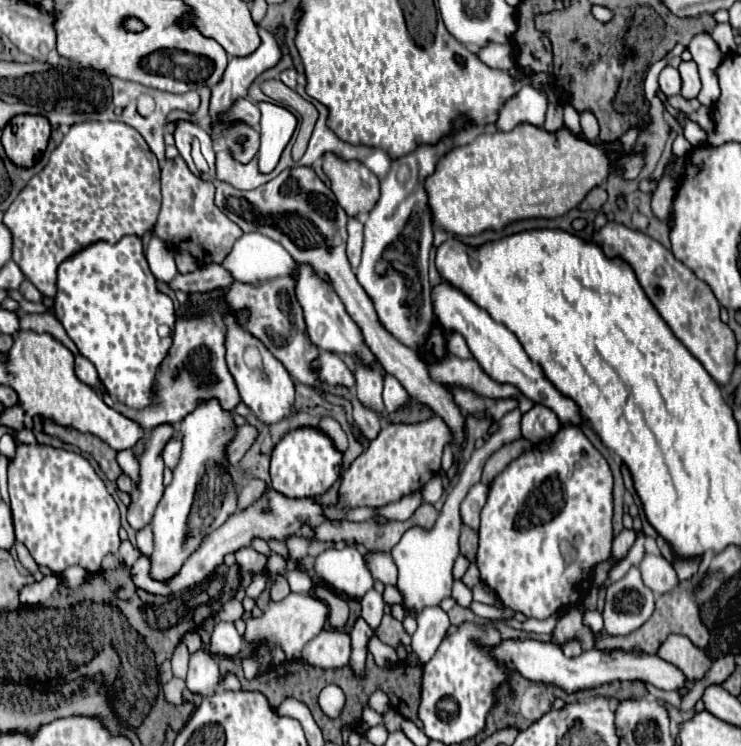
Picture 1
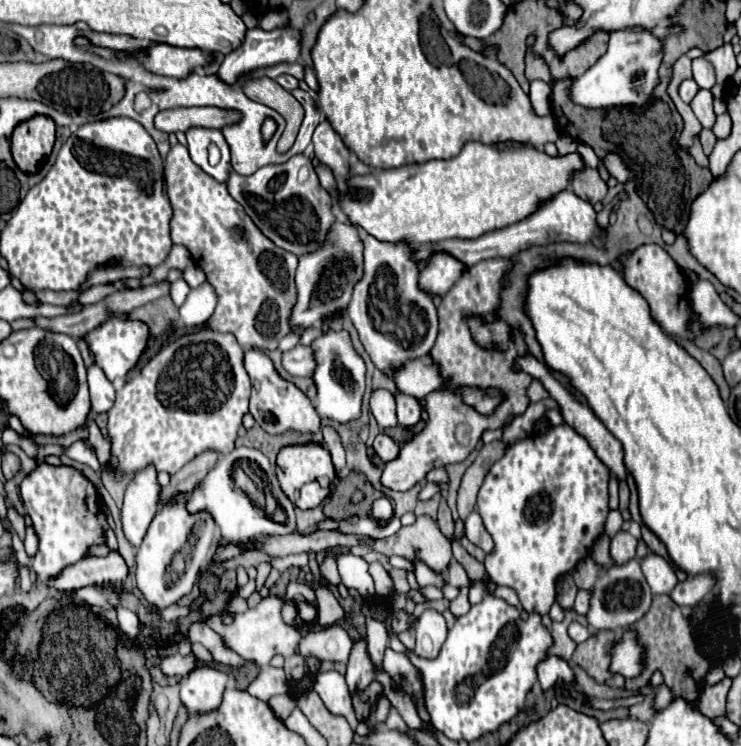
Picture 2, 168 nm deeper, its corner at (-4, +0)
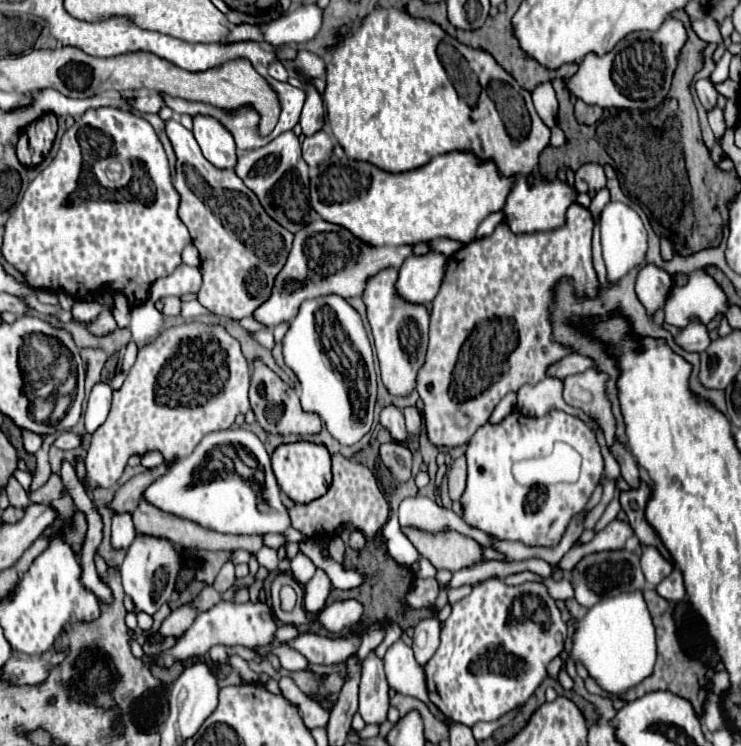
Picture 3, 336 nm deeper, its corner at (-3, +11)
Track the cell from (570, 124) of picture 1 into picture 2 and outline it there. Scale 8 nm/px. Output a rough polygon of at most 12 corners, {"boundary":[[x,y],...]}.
{"boundary":[[580,143],[578,153],[588,167],[598,171],[600,159],[590,145]]}

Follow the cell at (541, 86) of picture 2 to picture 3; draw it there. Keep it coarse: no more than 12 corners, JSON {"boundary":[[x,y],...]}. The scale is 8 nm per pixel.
{"boundary":[[681,20],[631,32],[565,80],[585,104],[653,110],[687,42]]}

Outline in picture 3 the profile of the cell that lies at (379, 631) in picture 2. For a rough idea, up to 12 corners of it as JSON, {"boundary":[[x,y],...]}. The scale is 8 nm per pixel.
{"boundary":[[371,652],[361,664],[359,714],[383,724],[389,684],[383,660]]}

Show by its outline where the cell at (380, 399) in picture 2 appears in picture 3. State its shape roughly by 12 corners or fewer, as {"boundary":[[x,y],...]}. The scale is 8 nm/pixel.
{"boundary":[[395,406],[381,412],[381,426],[395,442],[407,440],[405,418]]}

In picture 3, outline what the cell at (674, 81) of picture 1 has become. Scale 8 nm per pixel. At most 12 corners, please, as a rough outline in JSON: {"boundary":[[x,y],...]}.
{"boundary":[[709,80],[695,82],[705,110],[717,106],[717,90]]}

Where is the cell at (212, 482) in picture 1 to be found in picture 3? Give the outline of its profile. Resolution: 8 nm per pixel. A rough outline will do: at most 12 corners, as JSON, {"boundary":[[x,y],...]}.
{"boundary":[[137,536],[121,564],[135,614],[153,616],[175,590],[179,550]]}

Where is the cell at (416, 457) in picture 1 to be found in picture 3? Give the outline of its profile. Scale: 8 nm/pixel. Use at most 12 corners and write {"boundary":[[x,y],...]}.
{"boundary":[[593,218],[503,222],[447,258],[417,392],[465,446],[573,352],[555,286],[597,296]]}

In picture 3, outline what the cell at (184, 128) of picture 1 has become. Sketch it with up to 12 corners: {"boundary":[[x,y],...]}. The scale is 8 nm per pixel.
{"boundary":[[211,116],[193,118],[203,156],[217,168],[235,168],[233,136]]}

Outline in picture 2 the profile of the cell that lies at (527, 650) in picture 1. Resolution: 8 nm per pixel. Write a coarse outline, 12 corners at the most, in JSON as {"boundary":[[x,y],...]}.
{"boundary":[[548,655],[536,665],[542,689],[576,685],[568,661]]}

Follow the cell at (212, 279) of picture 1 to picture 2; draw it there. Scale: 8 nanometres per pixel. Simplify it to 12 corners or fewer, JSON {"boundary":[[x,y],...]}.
{"boundary":[[122,267],[92,271],[82,309],[36,317],[44,329],[84,337],[108,311],[132,311],[170,295],[170,281],[124,287]]}

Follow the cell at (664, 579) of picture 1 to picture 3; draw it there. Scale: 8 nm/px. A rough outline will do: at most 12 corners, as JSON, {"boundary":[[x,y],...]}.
{"boundary":[[643,548],[641,568],[649,584],[667,578],[673,566],[657,548]]}

